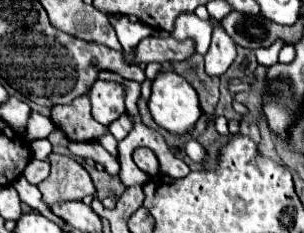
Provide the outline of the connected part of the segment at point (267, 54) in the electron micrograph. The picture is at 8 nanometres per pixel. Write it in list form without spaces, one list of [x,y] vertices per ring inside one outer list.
[[[277,41],[277,43],[273,43],[271,47],[254,50],[257,63],[263,65],[263,67],[271,67],[271,65],[275,65],[275,63],[278,62],[278,55],[279,51],[281,51],[281,47],[283,47],[283,43]]]

